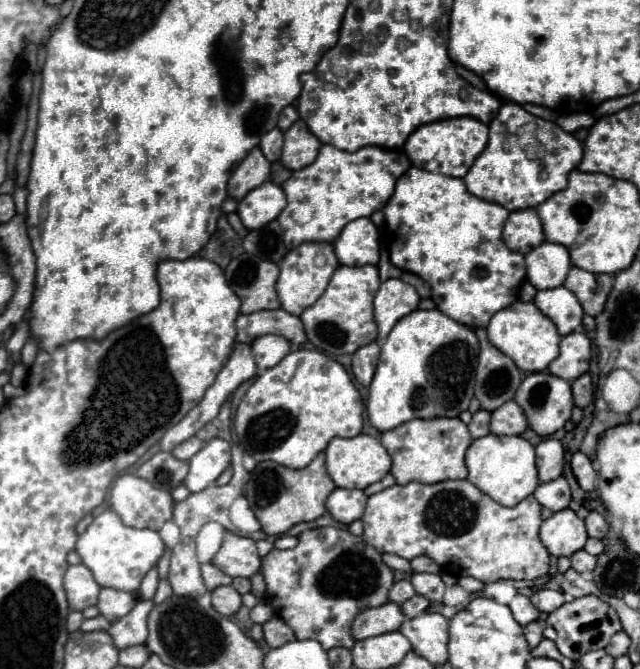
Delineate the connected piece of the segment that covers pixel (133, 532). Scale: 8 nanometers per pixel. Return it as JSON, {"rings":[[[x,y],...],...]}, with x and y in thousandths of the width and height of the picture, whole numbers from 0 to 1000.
{"rings":[[[166,761],[153,773],[147,773],[141,788],[122,803],[119,827],[125,830],[128,842],[144,854],[144,859],[156,877],[213,883],[219,877],[222,862],[253,833],[256,809],[250,806],[247,794],[197,788],[178,764]]]}

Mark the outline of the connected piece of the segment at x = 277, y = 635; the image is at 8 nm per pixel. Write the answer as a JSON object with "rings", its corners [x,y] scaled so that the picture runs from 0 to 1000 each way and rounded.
{"rings":[[[425,922],[422,928],[416,928],[409,934],[409,940],[413,940],[413,955],[416,955],[419,967],[438,967],[438,964],[463,955],[456,940],[438,922]]]}

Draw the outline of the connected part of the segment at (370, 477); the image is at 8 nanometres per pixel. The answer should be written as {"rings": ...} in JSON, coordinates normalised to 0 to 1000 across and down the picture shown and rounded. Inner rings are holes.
{"rings":[[[556,650],[547,656],[519,656],[509,668],[509,701],[522,716],[525,728],[534,731],[572,731],[575,725],[594,719],[609,704],[613,686],[597,662],[581,650]]]}

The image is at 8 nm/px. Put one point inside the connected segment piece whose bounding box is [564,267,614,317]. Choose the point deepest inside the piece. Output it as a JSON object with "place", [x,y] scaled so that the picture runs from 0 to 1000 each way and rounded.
{"place":[925,433]}

